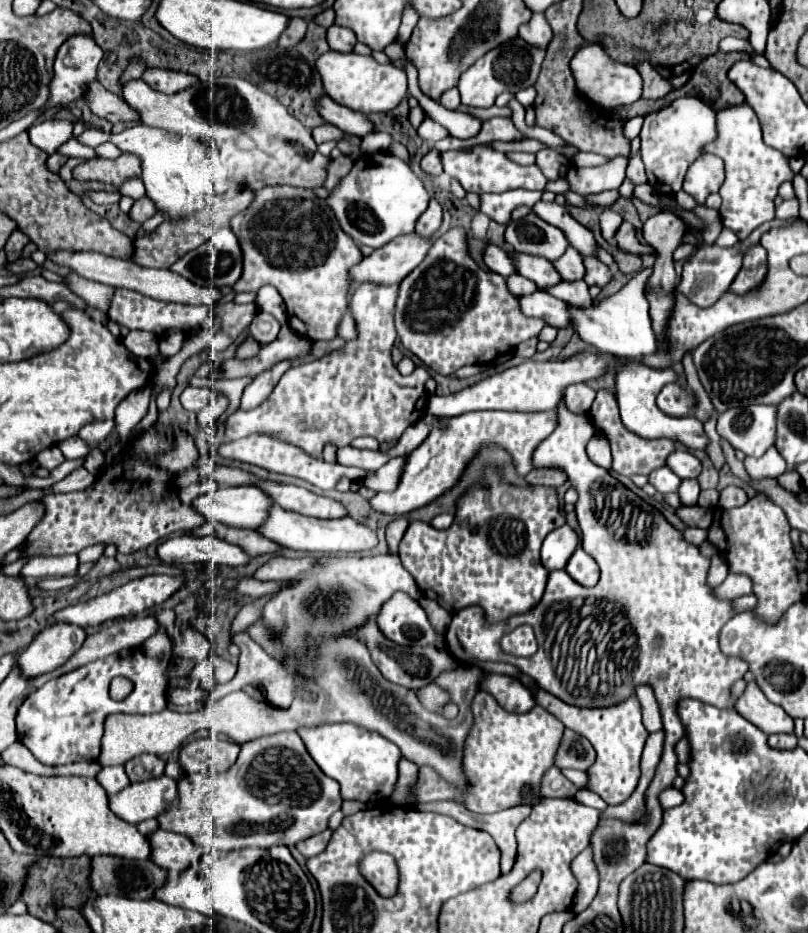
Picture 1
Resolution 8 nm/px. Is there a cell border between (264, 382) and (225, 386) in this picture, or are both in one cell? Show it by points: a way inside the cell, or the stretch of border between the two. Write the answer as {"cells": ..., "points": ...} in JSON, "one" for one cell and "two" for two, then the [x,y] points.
{"cells":"two","points":[[240,410],[240,402],[243,391],[245,390],[245,387],[247,387],[247,385],[252,381],[252,378]]}

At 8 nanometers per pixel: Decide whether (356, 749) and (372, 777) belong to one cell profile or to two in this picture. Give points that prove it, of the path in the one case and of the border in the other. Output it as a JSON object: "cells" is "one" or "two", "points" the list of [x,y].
{"cells":"one","points":[[369,761]]}

